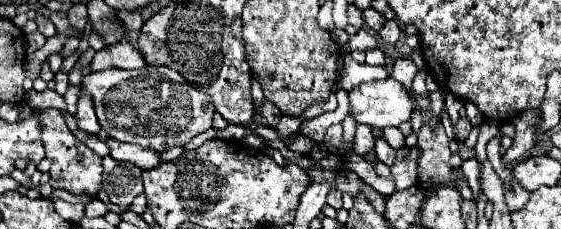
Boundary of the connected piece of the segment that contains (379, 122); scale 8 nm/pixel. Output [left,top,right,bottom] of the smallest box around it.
[350,78,414,130]

